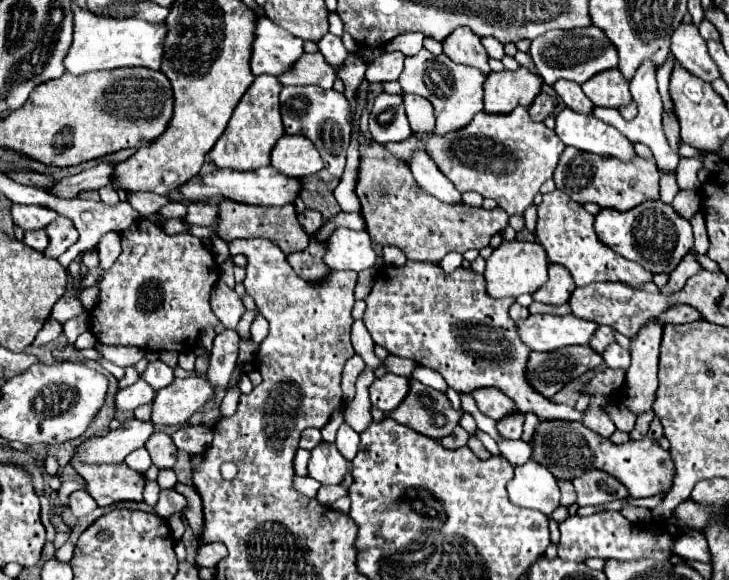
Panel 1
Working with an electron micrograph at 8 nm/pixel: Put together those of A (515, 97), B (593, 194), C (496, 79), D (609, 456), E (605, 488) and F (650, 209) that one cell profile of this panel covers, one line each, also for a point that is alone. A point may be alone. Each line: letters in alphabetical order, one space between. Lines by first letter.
A C
B
D
E
F

